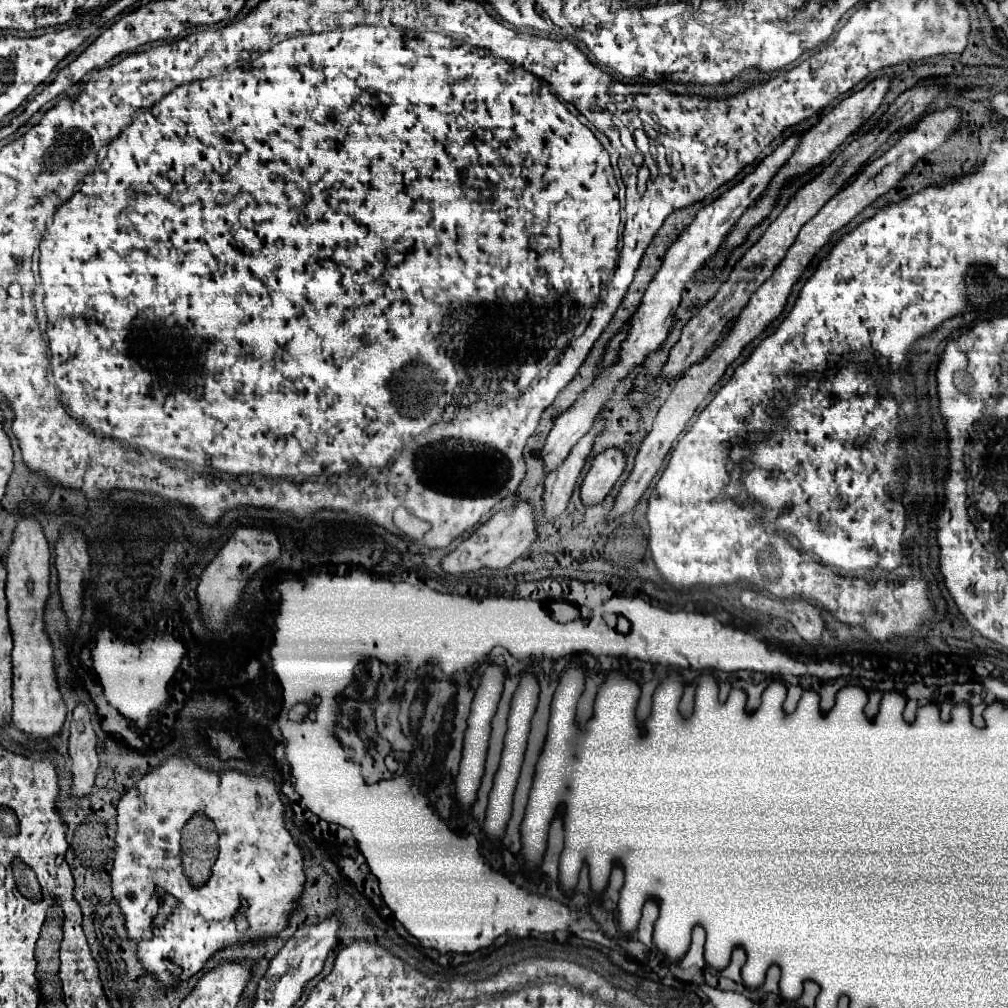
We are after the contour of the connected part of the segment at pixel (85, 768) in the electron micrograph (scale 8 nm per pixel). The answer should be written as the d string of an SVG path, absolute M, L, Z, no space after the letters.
M78 703L70 721L70 757L72 757L72 795L84 797L94 787L98 769L96 733L92 729L90 713L84 703Z

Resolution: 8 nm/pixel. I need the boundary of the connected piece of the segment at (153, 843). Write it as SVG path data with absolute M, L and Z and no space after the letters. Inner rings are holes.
M176 753L168 757L162 765L148 771L136 783L136 787L120 799L116 825L118 847L110 873L112 895L126 917L126 929L130 937L138 941L138 959L142 961L144 969L156 975L166 987L170 987L170 981L168 971L162 971L164 961L170 959L180 969L180 979L188 979L198 973L204 967L204 961L210 959L218 949L242 941L242 935L234 923L236 913L242 913L248 921L246 939L268 937L288 925L288 915L296 907L296 901L302 893L304 861L298 845L286 829L284 805L272 779L266 779L262 775L250 777L238 769L212 771L198 765L192 757ZM196 811L210 815L210 819L216 823L216 831L220 837L220 855L212 867L212 875L198 887L188 883L180 857L180 831ZM156 887L174 895L180 901L180 907L174 909L164 927L158 927L154 931L152 925L160 909L160 897L156 895Z

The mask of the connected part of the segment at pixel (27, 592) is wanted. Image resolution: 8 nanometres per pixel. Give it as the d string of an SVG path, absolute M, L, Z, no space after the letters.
M32 517L20 519L6 559L6 599L8 621L14 641L12 649L12 725L32 739L48 739L62 731L66 719L66 705L58 689L58 675L54 665L54 647L46 633L44 605L50 597L50 553L42 527Z

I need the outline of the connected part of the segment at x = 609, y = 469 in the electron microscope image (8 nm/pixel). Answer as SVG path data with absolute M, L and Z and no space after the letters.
M610 447L594 457L588 473L580 485L580 501L584 505L596 505L604 501L612 485L624 471L624 451Z

